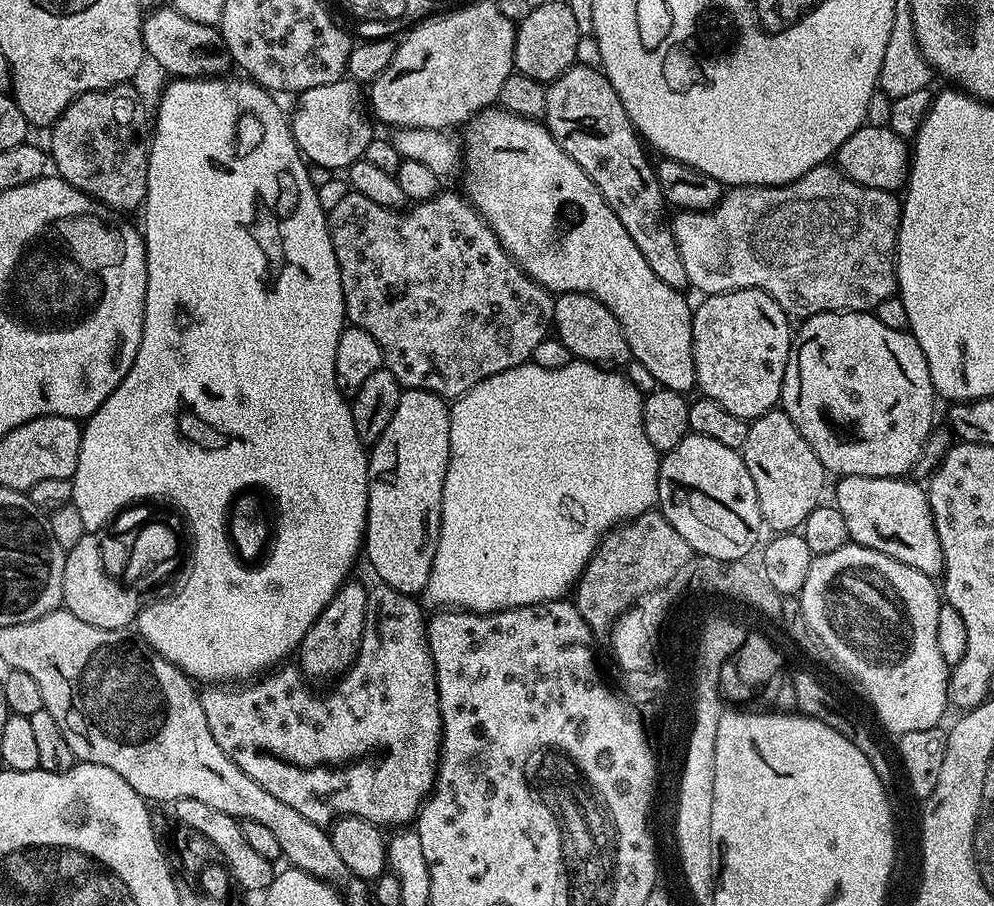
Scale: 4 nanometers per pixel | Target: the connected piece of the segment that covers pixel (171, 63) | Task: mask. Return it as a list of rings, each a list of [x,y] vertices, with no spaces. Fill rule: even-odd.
[[[161,6],[151,9],[144,16],[142,26],[142,42],[145,53],[172,78],[199,80],[201,78],[220,78],[227,68],[233,67],[232,56],[224,48],[224,39],[219,27],[190,22],[186,14],[178,14],[171,6]]]

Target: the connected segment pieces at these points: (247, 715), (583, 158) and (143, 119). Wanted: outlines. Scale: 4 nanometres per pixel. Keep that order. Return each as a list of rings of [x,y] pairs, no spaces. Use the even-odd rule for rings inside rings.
[[[377,583],[368,588],[368,601],[366,602],[366,622],[360,649],[356,661],[348,667],[348,671],[335,681],[336,689],[329,696],[315,696],[310,689],[304,688],[306,680],[299,671],[280,666],[243,686],[208,686],[200,692],[202,711],[206,713],[206,722],[210,725],[210,734],[214,734],[214,742],[222,746],[222,750],[231,760],[239,766],[262,790],[274,794],[286,802],[286,806],[294,806],[298,814],[310,818],[310,822],[321,826],[328,826],[341,816],[357,816],[366,818],[370,822],[387,826],[408,826],[416,819],[420,807],[428,799],[432,788],[436,785],[436,774],[440,766],[440,737],[443,736],[442,718],[440,717],[440,703],[438,702],[438,686],[436,685],[436,671],[434,658],[428,649],[428,625],[426,612],[420,609],[419,599],[416,596],[407,596],[390,586]],[[304,784],[308,788],[320,788],[320,796],[304,796]]]
[[[577,62],[551,81],[546,88],[546,110],[542,120],[558,146],[562,146],[562,150],[586,170],[594,186],[598,186],[618,222],[626,226],[626,234],[634,238],[634,246],[642,250],[642,258],[646,258],[650,270],[654,270],[666,286],[687,289],[686,265],[682,262],[682,254],[678,254],[666,216],[664,220],[666,205],[653,161],[644,157],[645,145],[603,71]]]
[[[131,83],[115,84],[113,88],[103,88],[97,92],[87,92],[78,97],[74,102],[70,102],[70,106],[66,106],[66,110],[56,123],[51,125],[52,132],[52,148],[50,147],[50,160],[54,165],[55,175],[61,176],[66,182],[70,182],[70,186],[74,186],[78,190],[82,190],[86,195],[92,196],[95,200],[105,204],[106,207],[115,210],[120,214],[132,214],[132,212],[141,207],[146,198],[146,174],[148,173],[148,150],[150,147],[150,108],[144,105],[144,100],[140,97],[140,92],[136,88],[132,88]]]

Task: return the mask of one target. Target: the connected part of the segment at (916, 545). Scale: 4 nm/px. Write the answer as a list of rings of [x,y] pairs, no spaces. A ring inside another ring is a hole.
[[[841,476],[836,484],[834,503],[846,519],[848,536],[853,543],[878,550],[933,578],[941,575],[944,559],[928,493],[921,485],[899,476]]]

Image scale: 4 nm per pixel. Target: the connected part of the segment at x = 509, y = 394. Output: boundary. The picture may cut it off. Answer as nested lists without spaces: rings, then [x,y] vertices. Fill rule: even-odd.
[[[573,359],[571,364],[558,370],[546,370],[529,362],[502,370],[475,384],[465,396],[451,401],[448,414],[450,462],[446,470],[446,482],[442,486],[440,533],[434,550],[430,582],[423,590],[429,602],[436,604],[432,606],[440,610],[505,612],[507,608],[531,608],[533,604],[565,599],[573,591],[580,573],[588,564],[588,559],[596,553],[596,547],[604,536],[613,528],[657,507],[662,456],[654,450],[654,446],[650,446],[650,438],[646,438],[646,426],[642,426],[644,396],[622,373],[578,359]]]

